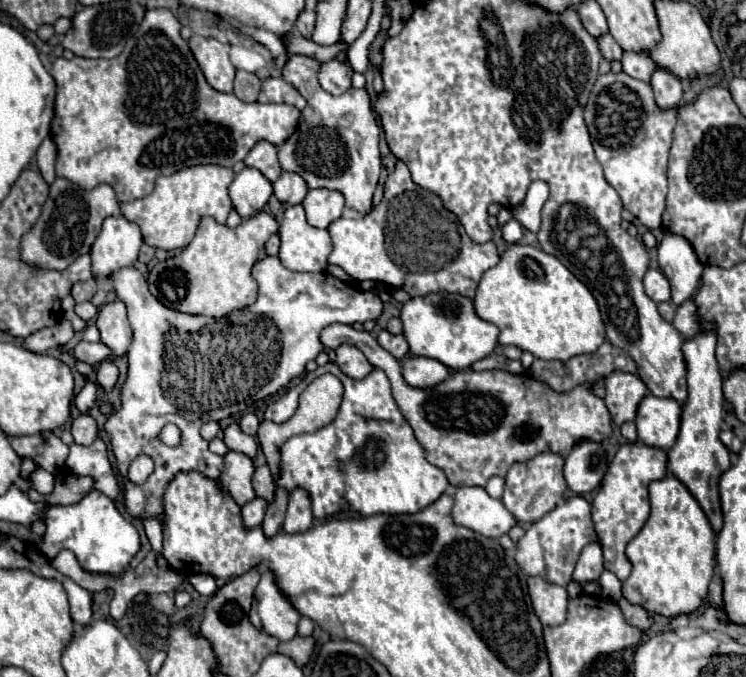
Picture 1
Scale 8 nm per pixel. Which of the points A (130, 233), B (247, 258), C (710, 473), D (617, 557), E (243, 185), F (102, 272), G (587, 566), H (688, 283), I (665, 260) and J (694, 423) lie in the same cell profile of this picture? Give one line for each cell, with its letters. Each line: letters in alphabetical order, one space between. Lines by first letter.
A F
B
C J
D
E
G
H I

